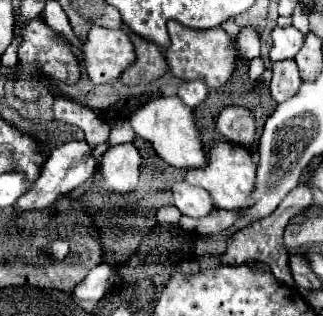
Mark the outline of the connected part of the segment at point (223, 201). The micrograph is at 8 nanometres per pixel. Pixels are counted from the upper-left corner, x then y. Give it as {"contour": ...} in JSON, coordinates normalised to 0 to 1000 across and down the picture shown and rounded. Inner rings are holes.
{"contour":[[[669,449],[644,481],[644,519],[632,532],[613,532],[613,538],[594,532],[576,544],[582,582],[632,595],[656,620],[663,652],[693,665],[737,665],[749,652],[768,652],[786,563],[793,563],[793,525],[774,500],[774,481],[712,449]]]}

